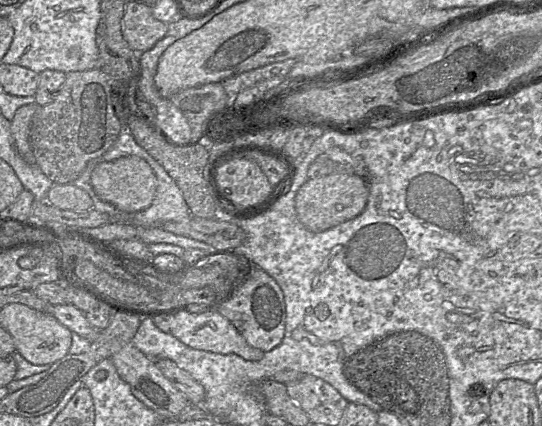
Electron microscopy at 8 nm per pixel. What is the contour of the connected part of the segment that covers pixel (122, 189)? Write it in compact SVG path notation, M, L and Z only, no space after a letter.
M138 156L98 163L91 174L91 184L100 199L128 213L147 209L152 204L157 190L157 180L152 168Z

